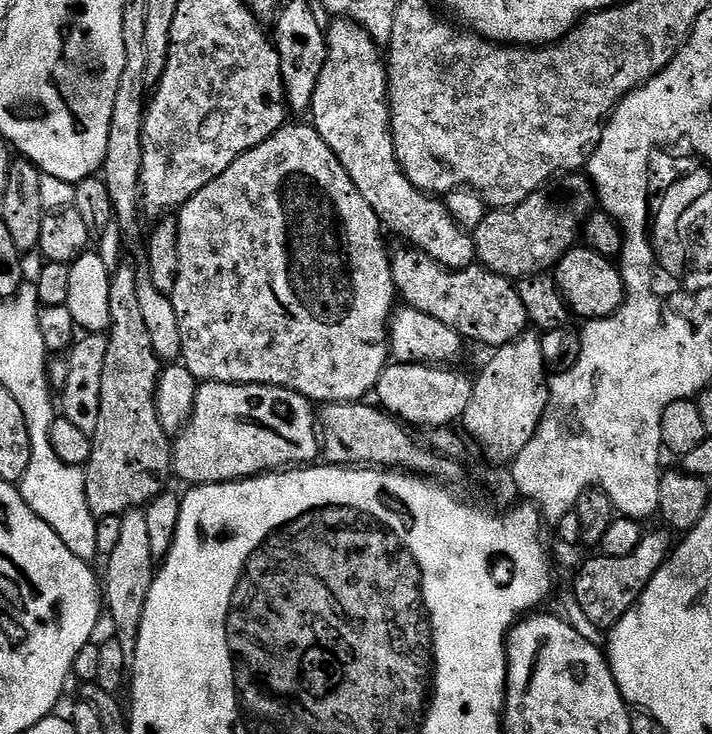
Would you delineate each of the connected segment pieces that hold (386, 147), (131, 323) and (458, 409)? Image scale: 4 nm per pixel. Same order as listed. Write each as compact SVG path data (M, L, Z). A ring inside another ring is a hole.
M336 18L331 23L332 28L330 24L326 32L326 62L322 66L322 74L318 78L310 109L311 127L316 129L322 142L330 146L338 162L342 162L342 170L350 174L350 182L358 186L358 194L362 194L362 198L370 202L374 214L389 233L392 231L394 235L401 236L405 245L424 252L450 272L461 272L464 268L473 267L477 259L471 235L450 218L450 210L444 205L443 199L418 190L410 182L410 178L406 178L400 159L396 157L392 137L392 115L388 110L388 69L381 45L372 40L370 34L366 34L366 30L362 30L362 26L358 26L352 20Z
M128 262L121 263L120 267L111 273L110 282L110 322L111 329L107 333L109 349L106 352L105 365L102 373L102 392L101 392L101 410L99 411L97 432L92 438L92 453L86 465L86 502L90 506L93 516L124 516L129 509L143 509L151 504L154 497L165 491L164 484L173 475L172 470L172 450L173 445L170 443L170 437L166 430L162 430L162 422L158 422L158 410L156 409L156 387L160 377L162 361L158 354L154 354L154 345L150 343L150 334L146 331L146 321L142 318L142 309L138 306L138 282L136 281L138 272L128 265Z
M389 363L382 378L378 378L376 383L375 399L389 416L413 429L431 430L455 425L455 420L457 423L464 419L466 406L470 406L473 386L471 379L467 380L462 373L455 372L456 370L452 366Z

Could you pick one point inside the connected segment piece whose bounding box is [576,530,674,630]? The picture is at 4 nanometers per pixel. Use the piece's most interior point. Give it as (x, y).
(607, 587)

